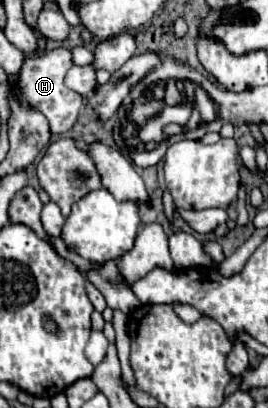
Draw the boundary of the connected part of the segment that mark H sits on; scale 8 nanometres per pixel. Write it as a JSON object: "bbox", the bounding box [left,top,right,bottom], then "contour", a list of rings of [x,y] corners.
{"bbox":[19,48,85,134],"contour":[[[55,48],[39,58],[25,60],[19,74],[23,76],[23,100],[27,100],[27,104],[45,114],[45,118],[49,120],[51,134],[65,134],[67,130],[71,130],[79,116],[79,110],[85,106],[85,98],[65,86],[65,74],[71,66],[71,52],[67,48]]]}

